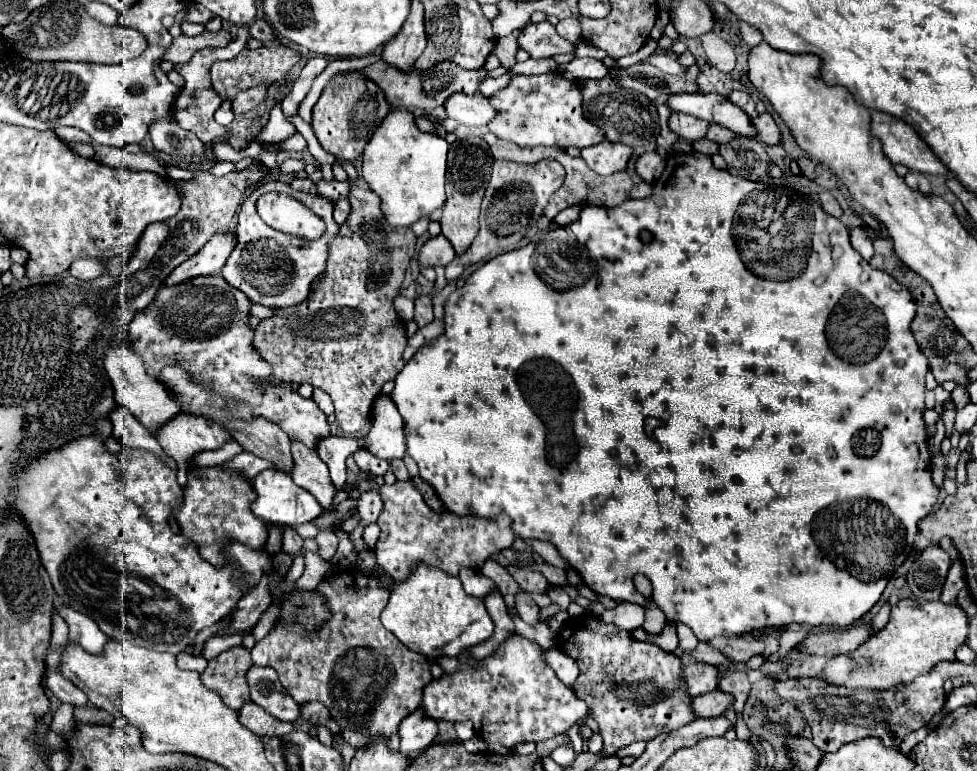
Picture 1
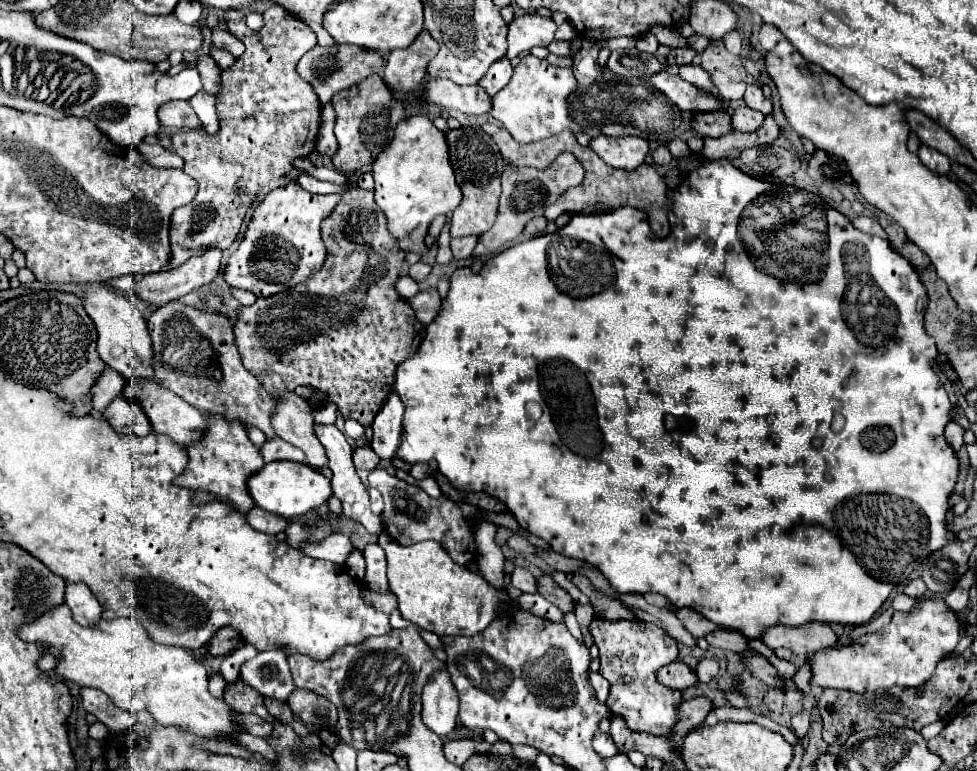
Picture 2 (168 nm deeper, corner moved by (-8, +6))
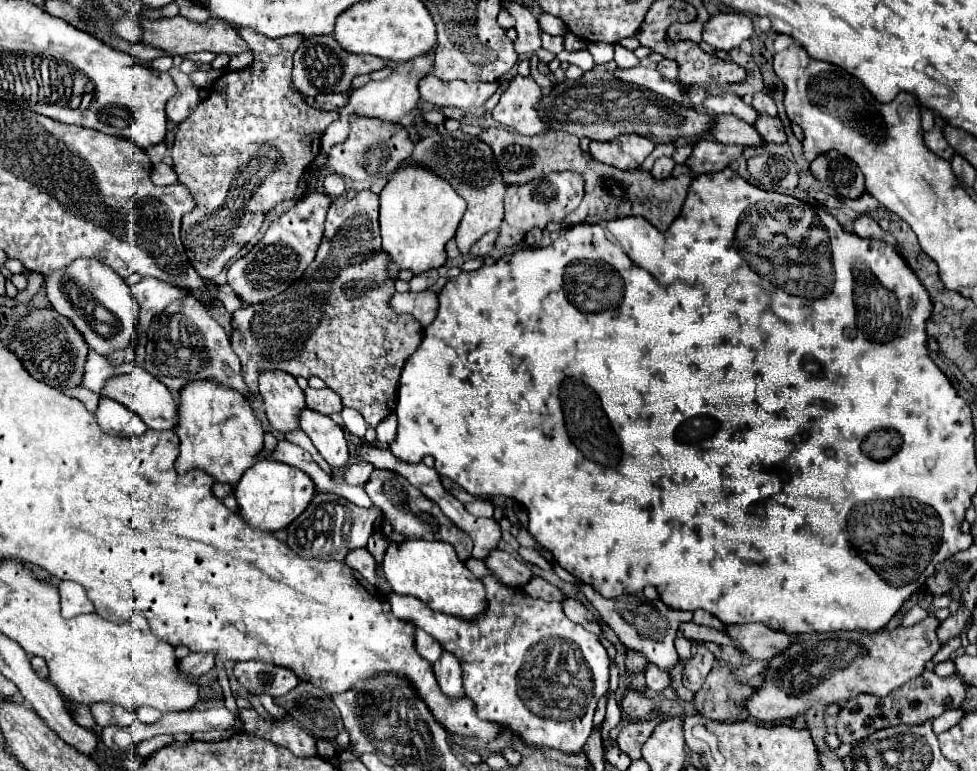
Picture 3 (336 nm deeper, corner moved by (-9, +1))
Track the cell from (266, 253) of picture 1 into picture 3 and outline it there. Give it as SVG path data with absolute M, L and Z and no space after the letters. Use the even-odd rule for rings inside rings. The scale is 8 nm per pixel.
M311 192L307 198L299 200L295 208L283 212L277 220L273 220L259 244L255 244L249 254L229 266L227 284L243 300L243 304L265 302L301 278L305 268L313 262L323 238L323 224L329 204L331 198L327 194Z

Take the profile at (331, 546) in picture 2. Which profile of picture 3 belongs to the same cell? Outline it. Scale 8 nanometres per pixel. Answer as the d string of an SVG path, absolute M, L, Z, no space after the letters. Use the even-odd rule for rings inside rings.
M367 548L355 550L347 556L345 560L353 570L357 570L361 576L365 576L365 580L373 586L377 586L377 576L375 576L375 558Z

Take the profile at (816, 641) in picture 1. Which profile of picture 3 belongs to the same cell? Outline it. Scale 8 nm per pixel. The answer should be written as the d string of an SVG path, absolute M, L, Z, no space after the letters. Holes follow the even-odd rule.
M749 624L749 626L727 626L725 634L739 642L741 652L749 654L755 660L769 660L773 654L779 654L785 646L791 644L789 634L781 634L769 630L763 624Z

